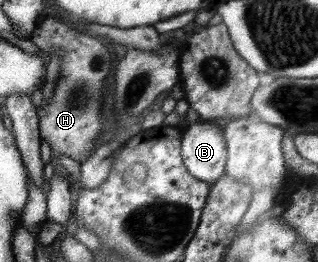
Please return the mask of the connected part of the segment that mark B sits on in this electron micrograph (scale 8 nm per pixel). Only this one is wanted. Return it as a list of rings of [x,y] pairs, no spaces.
[[[198,120],[188,123],[181,137],[181,158],[189,174],[211,186],[225,174],[227,142],[223,125]]]

